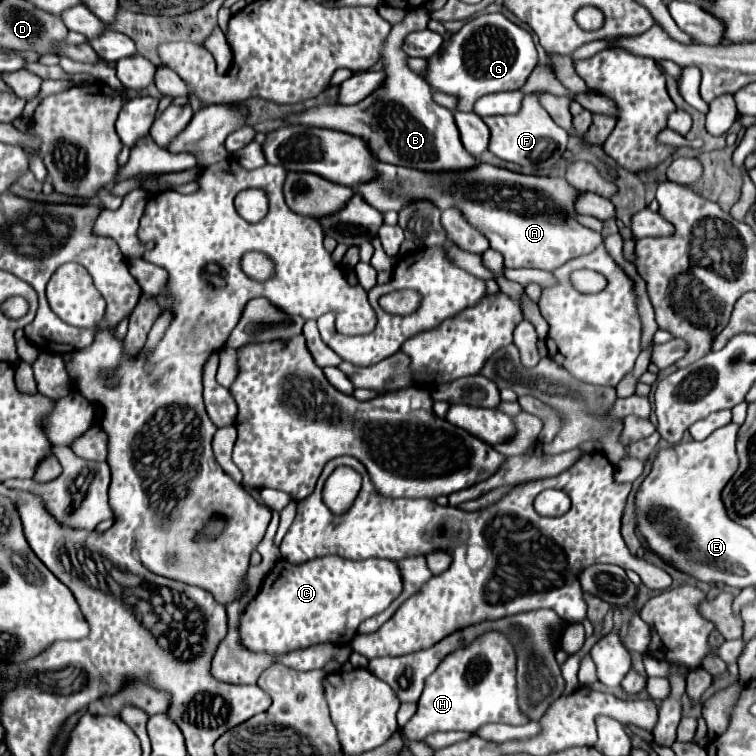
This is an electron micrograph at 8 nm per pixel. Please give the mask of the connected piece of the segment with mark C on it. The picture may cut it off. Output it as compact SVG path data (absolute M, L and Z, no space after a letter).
M340 556L314 558L304 564L280 560L240 618L240 644L252 652L268 654L286 654L322 642L348 645L360 622L386 610L400 592L402 576L392 560L356 562Z

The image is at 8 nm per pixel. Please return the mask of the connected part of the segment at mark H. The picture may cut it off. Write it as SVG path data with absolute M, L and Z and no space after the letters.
M500 632L482 634L468 648L454 650L434 674L428 676L424 692L418 700L416 714L404 726L410 740L422 740L432 732L446 730L478 730L490 722L526 724L526 716L518 708L516 690L516 655L509 640Z

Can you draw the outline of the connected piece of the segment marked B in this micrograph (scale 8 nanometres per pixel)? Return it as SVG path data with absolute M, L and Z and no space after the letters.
M420 8L416 12L408 12L402 22L392 26L392 32L382 48L384 72L388 78L380 90L376 90L374 94L352 106L340 106L340 104L316 106L312 110L288 118L288 124L320 126L320 128L332 128L360 136L368 142L370 150L378 156L380 162L388 162L396 166L408 166L424 172L468 170L468 166L476 166L478 158L472 158L464 150L452 112L438 106L432 100L430 86L424 82L422 76L418 76L408 68L406 54L402 52L404 36L426 28L428 20L430 20L430 12L426 8Z

